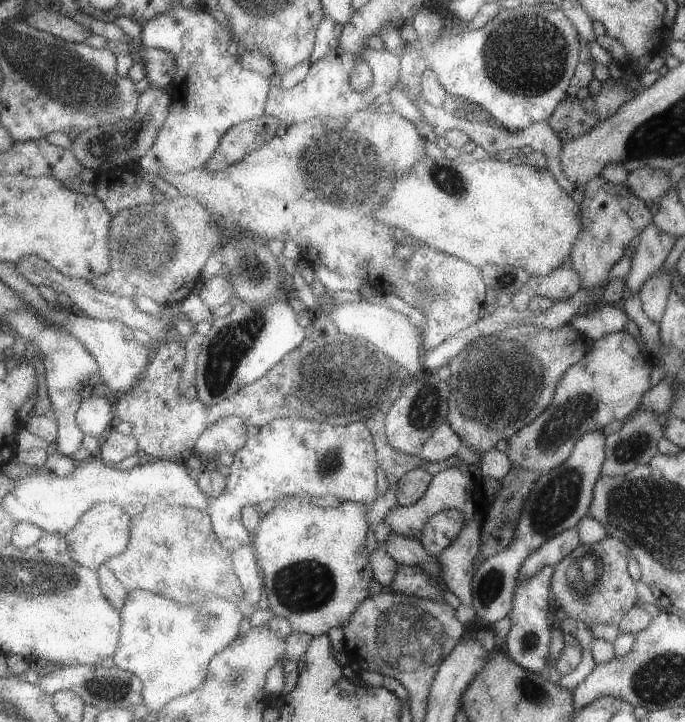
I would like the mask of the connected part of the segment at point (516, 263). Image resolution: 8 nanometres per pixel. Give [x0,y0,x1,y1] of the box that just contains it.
[376,155,583,276]

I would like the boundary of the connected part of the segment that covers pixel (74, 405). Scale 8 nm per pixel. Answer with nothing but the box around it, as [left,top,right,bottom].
[35,326,101,458]

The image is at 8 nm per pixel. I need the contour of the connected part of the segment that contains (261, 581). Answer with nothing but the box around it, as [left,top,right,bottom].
[233,544,266,610]

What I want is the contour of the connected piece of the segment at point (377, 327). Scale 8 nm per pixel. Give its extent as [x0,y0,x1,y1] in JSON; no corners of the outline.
[331,299,424,376]

